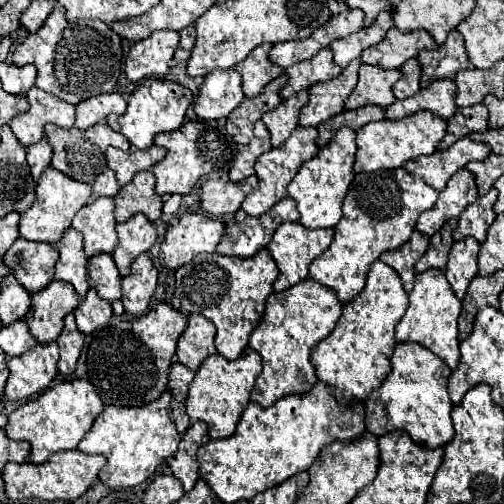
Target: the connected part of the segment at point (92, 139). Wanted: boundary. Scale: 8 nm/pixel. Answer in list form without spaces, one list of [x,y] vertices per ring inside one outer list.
[[[101,122],[95,124],[87,130],[77,130],[77,128],[59,128],[55,124],[47,124],[45,126],[45,138],[53,148],[53,156],[51,156],[51,166],[63,174],[67,174],[73,180],[85,182],[85,184],[93,184],[93,180],[103,174],[103,170],[107,168],[105,162],[105,150],[109,146],[119,148],[119,150],[129,150],[129,142],[127,138],[123,138],[119,132],[115,132],[109,124]]]

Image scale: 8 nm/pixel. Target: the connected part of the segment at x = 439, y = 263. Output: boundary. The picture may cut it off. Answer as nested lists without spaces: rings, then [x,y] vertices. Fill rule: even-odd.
[[[445,228],[439,230],[435,236],[431,236],[427,252],[425,252],[423,258],[415,264],[415,272],[421,274],[421,272],[427,270],[427,268],[439,268],[439,270],[443,270],[451,246],[453,246],[451,232],[447,232]]]

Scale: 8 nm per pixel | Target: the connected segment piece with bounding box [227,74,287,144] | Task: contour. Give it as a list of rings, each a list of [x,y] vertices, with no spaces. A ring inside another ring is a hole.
[[[287,74],[277,76],[271,80],[263,92],[255,98],[247,98],[245,102],[239,104],[239,108],[227,116],[227,134],[237,142],[237,144],[247,144],[253,138],[253,124],[261,118],[263,112],[273,110],[279,106],[279,90],[287,82]]]

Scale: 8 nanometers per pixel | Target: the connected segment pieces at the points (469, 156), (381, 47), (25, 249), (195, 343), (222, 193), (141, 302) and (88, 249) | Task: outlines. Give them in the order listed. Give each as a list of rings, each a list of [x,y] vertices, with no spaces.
[[[461,138],[447,150],[437,150],[429,156],[413,158],[411,162],[405,162],[403,168],[411,172],[415,178],[425,180],[431,188],[443,190],[447,180],[461,170],[471,160],[483,160],[491,154],[491,148],[479,142],[473,142],[469,138]]]
[[[395,26],[385,34],[385,38],[367,48],[361,56],[363,64],[377,64],[381,68],[401,68],[405,60],[415,58],[419,50],[435,50],[437,44],[425,30],[401,32]]]
[[[17,238],[5,254],[5,264],[13,270],[15,278],[31,294],[43,290],[53,280],[53,268],[59,252],[51,244],[31,242]]]
[[[191,314],[187,330],[181,334],[177,342],[177,362],[195,372],[207,356],[217,354],[213,338],[215,338],[215,324],[203,318],[201,314]]]
[[[255,174],[245,178],[243,182],[229,182],[229,180],[207,180],[201,186],[199,194],[199,206],[201,212],[207,216],[227,216],[241,208],[241,202],[249,192],[253,192],[257,186]]]
[[[147,252],[139,254],[131,266],[131,274],[121,278],[121,286],[123,286],[121,302],[127,314],[133,314],[139,318],[149,310],[151,296],[155,294],[155,288],[157,288],[157,276],[159,276],[159,270],[155,268],[149,254]]]
[[[103,196],[83,206],[73,218],[73,228],[79,230],[85,238],[85,254],[89,258],[99,252],[111,254],[117,246],[117,222],[113,218],[113,208],[113,198]]]

